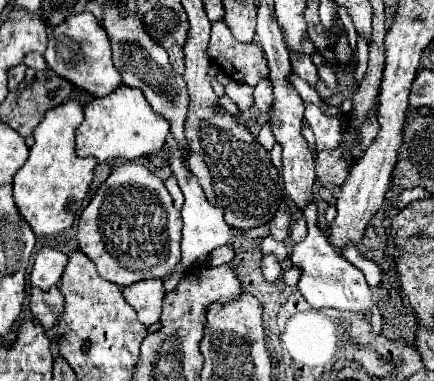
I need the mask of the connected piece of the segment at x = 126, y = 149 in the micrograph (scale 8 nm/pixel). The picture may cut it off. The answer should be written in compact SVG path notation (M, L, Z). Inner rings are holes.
M119 86L103 98L95 98L85 106L85 120L77 128L77 156L91 156L97 162L111 158L135 160L161 150L169 134L169 122L155 114L137 88Z

